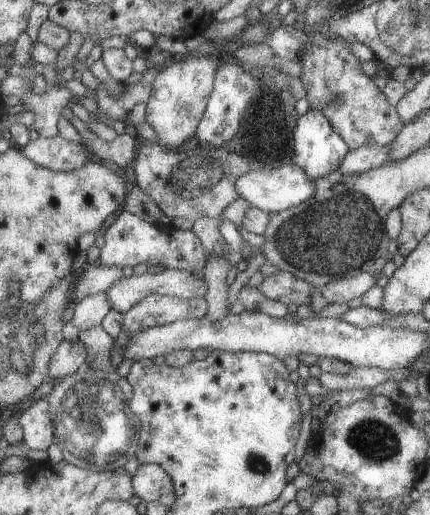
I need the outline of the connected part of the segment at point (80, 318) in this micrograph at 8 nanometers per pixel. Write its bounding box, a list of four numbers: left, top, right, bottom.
[71,293,112,330]

